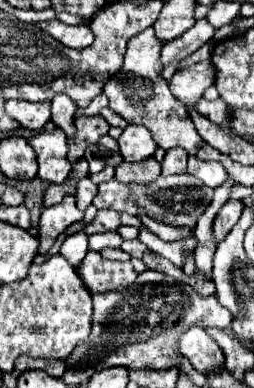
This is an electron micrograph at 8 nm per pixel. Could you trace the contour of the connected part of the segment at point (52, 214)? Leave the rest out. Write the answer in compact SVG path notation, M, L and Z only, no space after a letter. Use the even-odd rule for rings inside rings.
M64 196L64 200L52 208L44 208L42 216L40 216L40 234L38 234L38 240L40 240L40 248L38 252L42 256L48 254L48 250L52 248L54 240L74 222L80 222L84 218L84 212L80 212L76 208L76 200L74 196Z

